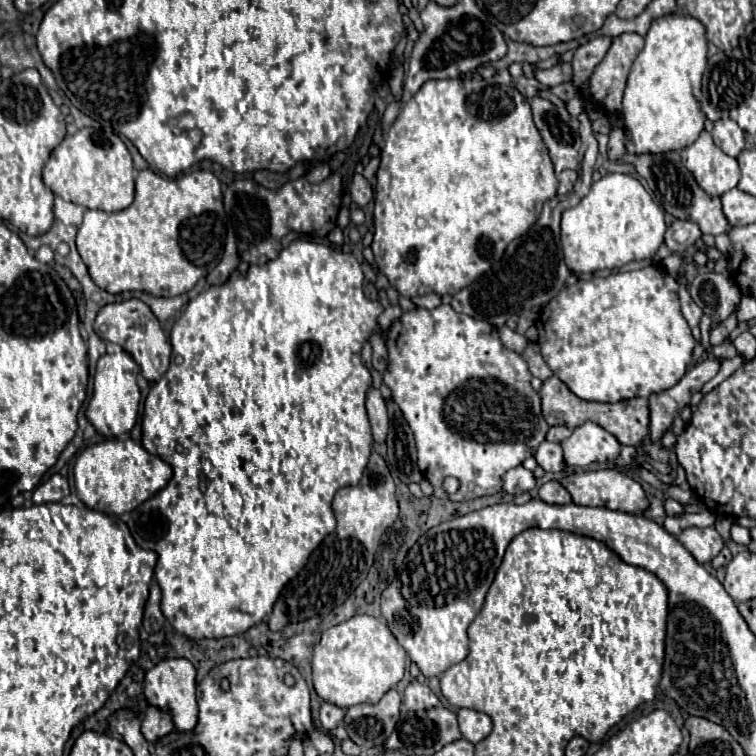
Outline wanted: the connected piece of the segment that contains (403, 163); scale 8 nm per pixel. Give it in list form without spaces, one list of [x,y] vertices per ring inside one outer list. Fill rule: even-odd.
[[[458,78],[458,80],[428,80],[400,110],[396,122],[390,126],[384,148],[380,154],[380,168],[376,172],[376,206],[374,206],[374,242],[372,252],[378,268],[384,272],[384,276],[390,280],[390,284],[396,284],[396,290],[400,296],[414,298],[424,296],[430,292],[436,292],[440,296],[454,294],[468,284],[472,284],[480,274],[484,274],[492,260],[500,260],[506,246],[522,236],[534,220],[538,220],[542,212],[542,204],[556,196],[558,180],[554,174],[554,166],[550,162],[550,156],[546,152],[546,146],[542,144],[542,136],[536,130],[532,122],[532,112],[528,100],[512,86],[502,86],[494,82],[486,82],[482,78]]]

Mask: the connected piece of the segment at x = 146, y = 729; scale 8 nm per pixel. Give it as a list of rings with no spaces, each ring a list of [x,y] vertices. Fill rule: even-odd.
[[[148,706],[144,720],[142,720],[142,736],[146,738],[146,742],[156,744],[160,738],[164,738],[166,734],[170,734],[174,730],[170,714],[162,712],[154,706]]]

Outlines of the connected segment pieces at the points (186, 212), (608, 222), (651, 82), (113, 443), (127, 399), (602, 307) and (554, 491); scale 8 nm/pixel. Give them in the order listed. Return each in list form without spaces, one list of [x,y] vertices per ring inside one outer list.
[[[150,168],[140,170],[136,176],[136,198],[120,212],[86,210],[84,222],[78,228],[76,246],[88,266],[90,278],[96,286],[110,294],[126,290],[144,290],[152,296],[172,298],[194,288],[204,278],[210,266],[216,266],[224,252],[226,240],[226,212],[222,206],[222,190],[218,178],[210,170],[196,170],[176,178],[160,176]]]
[[[608,174],[602,180],[594,182],[590,192],[580,200],[578,206],[566,210],[562,214],[562,252],[564,252],[564,262],[572,272],[588,274],[588,272],[598,272],[598,270],[614,270],[620,268],[628,262],[640,262],[640,260],[652,260],[654,254],[658,252],[658,246],[664,240],[666,224],[664,224],[664,214],[662,210],[652,202],[650,194],[644,190],[644,186],[628,176],[628,174]]]
[[[664,14],[650,24],[644,48],[628,76],[622,114],[626,134],[636,154],[682,150],[704,130],[704,112],[698,102],[698,86],[706,68],[708,40],[700,20],[684,14]]]
[[[106,440],[84,448],[74,464],[78,498],[92,510],[104,514],[124,514],[138,508],[144,500],[162,490],[172,478],[172,468],[162,458],[146,452],[134,440]]]
[[[128,352],[118,354],[104,354],[98,360],[96,376],[94,376],[94,396],[86,408],[86,416],[92,422],[92,426],[98,430],[98,434],[112,438],[124,432],[130,432],[138,418],[138,406],[140,406],[140,388],[136,384],[136,376],[140,374],[140,366],[134,362],[134,358]]]
[[[650,264],[646,268],[632,270],[632,272],[616,272],[616,274],[610,274],[608,278],[578,280],[574,286],[568,286],[554,300],[550,300],[550,304],[544,310],[544,314],[536,322],[538,346],[540,346],[540,352],[542,352],[544,360],[546,360],[546,364],[550,366],[554,376],[558,376],[578,398],[592,400],[592,402],[622,402],[622,400],[630,400],[630,398],[636,398],[636,396],[648,398],[648,396],[652,396],[656,392],[672,388],[686,374],[686,368],[688,368],[690,358],[692,358],[692,350],[696,346],[696,342],[692,338],[692,332],[690,332],[690,326],[686,324],[686,320],[684,320],[684,316],[680,312],[678,288],[680,288],[678,282],[660,264]]]
[[[550,480],[540,486],[540,500],[544,500],[546,504],[570,504],[572,502],[568,490],[564,490],[558,480]]]

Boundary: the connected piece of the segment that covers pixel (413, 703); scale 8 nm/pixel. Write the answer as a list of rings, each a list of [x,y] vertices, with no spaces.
[[[412,680],[404,690],[402,704],[408,710],[424,710],[424,708],[436,706],[438,704],[438,696],[426,684],[420,684],[418,680]]]

